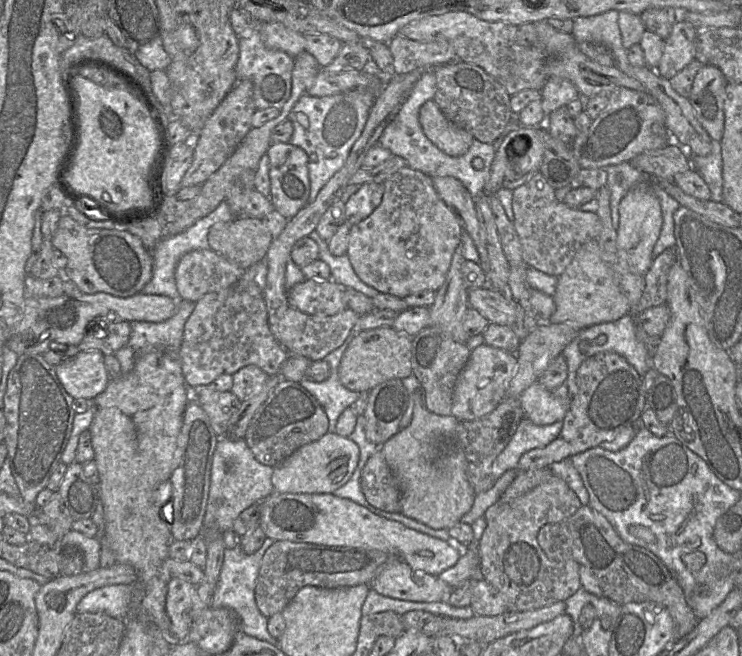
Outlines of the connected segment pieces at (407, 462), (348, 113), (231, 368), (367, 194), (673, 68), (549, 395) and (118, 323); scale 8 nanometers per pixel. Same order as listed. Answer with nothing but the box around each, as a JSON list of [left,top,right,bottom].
[[380,388,476,530],[287,89,376,204],[178,284,289,388],[345,183,384,225],[656,20,699,80],[519,382,569,426],[77,317,131,355]]

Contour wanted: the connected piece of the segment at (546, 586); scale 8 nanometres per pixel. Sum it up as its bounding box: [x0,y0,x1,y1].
[478,475,581,612]

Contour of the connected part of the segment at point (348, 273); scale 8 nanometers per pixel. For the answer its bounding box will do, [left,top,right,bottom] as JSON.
[309,230,377,299]

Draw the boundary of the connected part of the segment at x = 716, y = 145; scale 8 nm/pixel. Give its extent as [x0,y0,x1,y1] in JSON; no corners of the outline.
[690,140,723,201]

